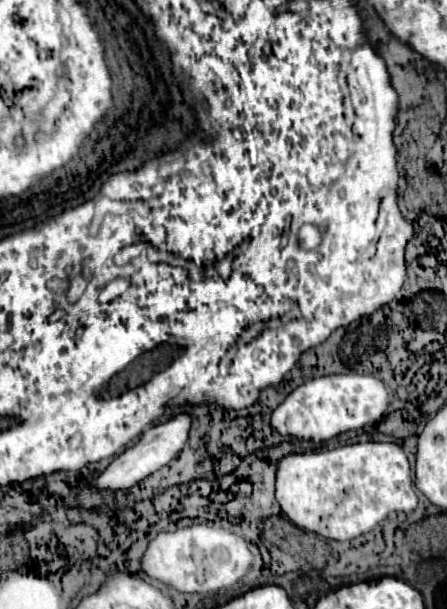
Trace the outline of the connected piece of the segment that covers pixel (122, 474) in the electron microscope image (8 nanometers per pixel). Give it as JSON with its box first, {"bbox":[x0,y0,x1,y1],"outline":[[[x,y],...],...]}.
{"bbox":[94,412,192,490],"outline":[[[178,412],[178,414],[170,416],[166,422],[154,424],[152,428],[148,428],[140,436],[138,444],[134,444],[132,448],[124,450],[120,456],[116,456],[108,464],[108,468],[96,478],[94,486],[102,488],[102,490],[118,490],[118,488],[130,488],[130,486],[138,484],[140,480],[144,480],[146,476],[150,476],[152,472],[156,472],[158,468],[166,466],[182,450],[182,446],[188,440],[190,426],[192,426],[192,416],[188,412]]]}

